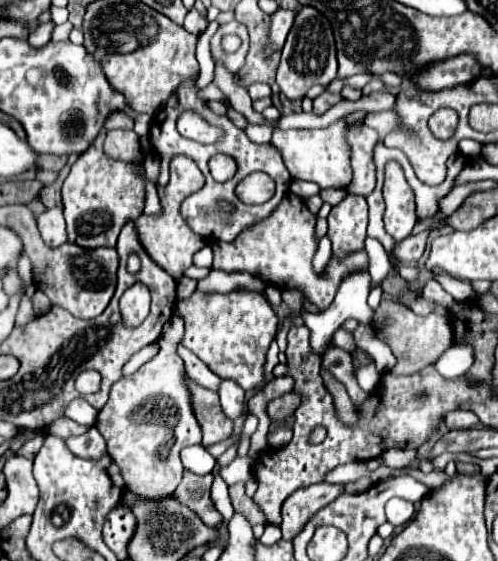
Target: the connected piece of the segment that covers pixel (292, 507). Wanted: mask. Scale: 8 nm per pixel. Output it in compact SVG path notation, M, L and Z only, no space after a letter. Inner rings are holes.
M321 482L321 484L313 484L313 486L299 488L297 492L293 492L283 502L283 510L281 510L283 512L281 530L287 534L287 540L293 540L303 530L307 520L315 512L331 504L337 496L341 496L343 490L345 490L343 484Z

